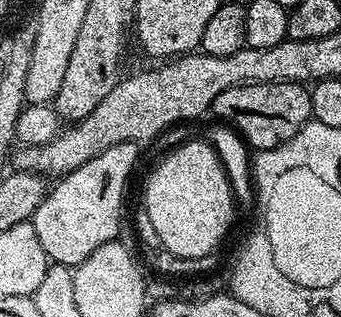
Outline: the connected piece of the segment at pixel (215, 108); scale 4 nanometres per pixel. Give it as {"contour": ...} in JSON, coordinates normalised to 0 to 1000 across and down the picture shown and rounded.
{"contour":[[[716,262],[707,274],[677,274],[639,293],[639,306],[628,306],[622,322],[619,360],[636,363],[636,379],[689,407],[730,467],[751,464],[748,473],[765,479],[850,445],[862,420],[874,420],[906,388],[915,375],[915,347],[903,293],[906,278],[886,262]]]}

